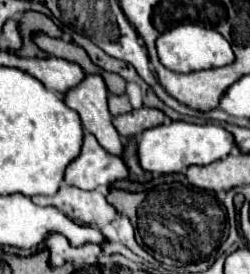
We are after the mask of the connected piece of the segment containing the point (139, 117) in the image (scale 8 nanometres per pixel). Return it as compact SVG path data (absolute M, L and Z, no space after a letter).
M143 107L143 109L137 109L137 111L131 111L131 113L115 117L113 125L117 127L119 135L123 135L123 137L137 137L145 129L163 125L165 121L167 121L167 117L159 109L147 109L147 107Z

